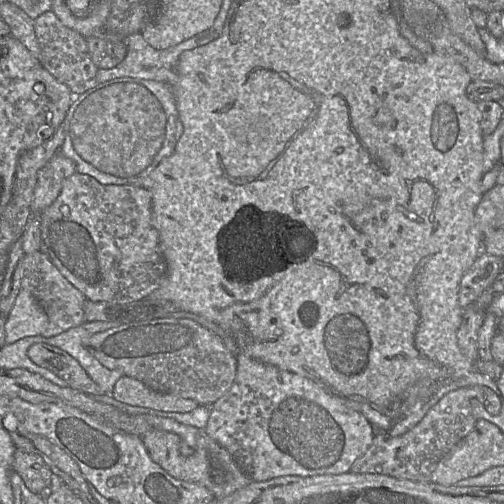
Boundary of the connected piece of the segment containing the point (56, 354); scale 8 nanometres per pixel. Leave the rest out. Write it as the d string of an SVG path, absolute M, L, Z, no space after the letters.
M36 343L29 347L28 356L36 365L52 371L66 381L69 387L88 395L104 394L79 362L60 348Z

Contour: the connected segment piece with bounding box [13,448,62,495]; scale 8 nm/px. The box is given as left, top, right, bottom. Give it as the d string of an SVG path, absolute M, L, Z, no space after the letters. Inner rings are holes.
M17 448L14 453L13 470L15 470L26 487L33 493L46 495L55 485L62 484L55 476L43 458L34 453Z

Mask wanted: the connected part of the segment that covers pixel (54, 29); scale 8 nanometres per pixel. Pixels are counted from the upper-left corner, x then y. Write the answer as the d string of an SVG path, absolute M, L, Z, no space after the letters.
M50 10L34 22L35 33L40 45L39 61L59 82L67 85L73 95L80 95L98 85L98 67L93 63L88 50L87 39L77 31L65 26Z

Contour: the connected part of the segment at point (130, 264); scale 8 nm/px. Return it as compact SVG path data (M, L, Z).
M75 172L65 179L57 199L40 213L40 251L86 299L116 304L143 300L162 283L166 271L159 233L153 225L149 190L103 185Z

